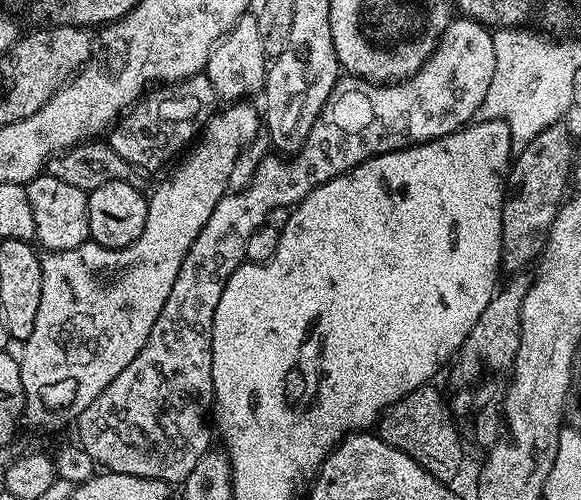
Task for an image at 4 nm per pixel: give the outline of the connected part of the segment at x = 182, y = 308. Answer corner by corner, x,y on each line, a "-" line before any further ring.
458,16
451,20
442,37
438,39
437,47
430,54
429,60
405,82
379,84
353,76
339,77
320,112
320,116
316,120
316,124
312,126
312,132
308,132
308,140
300,147
297,154
290,157
273,156
274,158
264,159
255,168
254,179
247,184
246,190
238,190
235,194
234,191
228,192
224,195
220,204
216,204
216,208
212,208
212,216
208,216
208,224
204,224
204,228
200,228
200,236
196,236
192,248
188,248
188,256
184,256
184,264
180,264
180,272
176,275
176,284
172,284
172,292
168,292
168,300
164,300
164,308
160,308
160,316
156,316
156,324
152,324
152,332
148,332
148,340
144,344
144,348
140,348
140,352
136,352
136,360
132,360
132,364
128,364
128,368
124,368
124,372
120,372
120,376
116,376
116,380
112,380
112,384
108,384
108,388
104,388
104,392
100,392
100,396
96,396
96,400
92,400
92,404
88,404
88,408
84,408
84,412
80,412
80,416
76,419
76,427
78,426
77,445
81,446
84,452
88,452
88,456
92,456
95,464
101,467
103,471
111,474
155,478
167,484
181,484
186,481
188,472
192,472
192,468
196,468
196,460
200,460
200,456
204,456
204,452
211,449
212,446
212,442
210,442
212,426
208,419
211,417
214,404
212,320
216,316
216,304
220,304
220,296
224,293
224,284
228,284
232,272
236,272
236,268
240,268
243,262
246,261
246,249
248,248
248,240
252,237
252,232
256,232
256,228
267,225
269,218
266,217
269,216
270,210
278,210
281,206
286,206
285,208
297,207
298,203
304,201
317,186
328,180
336,180
336,176
341,174
349,174
352,168
364,164
369,158
403,150
409,146
419,146
421,142
431,142
437,138
443,138
462,129
463,126
473,123
476,115
481,111
484,96
488,94
488,84
492,82
492,72
496,70
496,48
492,48
493,39
494,35
491,27
484,26
481,22
471,18

